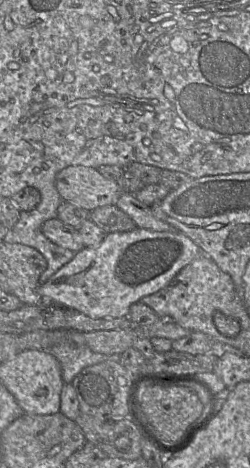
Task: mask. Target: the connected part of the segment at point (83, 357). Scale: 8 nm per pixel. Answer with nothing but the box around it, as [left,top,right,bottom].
[46,345,111,383]

